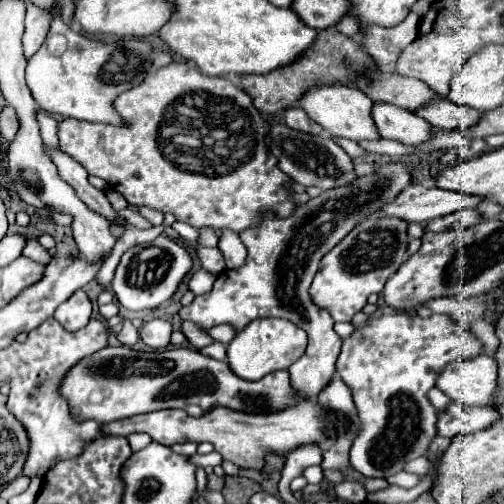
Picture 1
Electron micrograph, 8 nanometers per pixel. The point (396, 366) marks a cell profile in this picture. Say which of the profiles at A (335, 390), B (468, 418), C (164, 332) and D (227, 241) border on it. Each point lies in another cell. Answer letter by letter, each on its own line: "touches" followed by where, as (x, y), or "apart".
A: touches (351, 393)
B: touches (435, 423)
C: apart
D: apart

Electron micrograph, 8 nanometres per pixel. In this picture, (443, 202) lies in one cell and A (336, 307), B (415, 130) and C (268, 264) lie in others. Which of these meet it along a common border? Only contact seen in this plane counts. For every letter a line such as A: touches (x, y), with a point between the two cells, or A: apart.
A: touches (393, 217)
B: apart
C: touches (393, 200)

